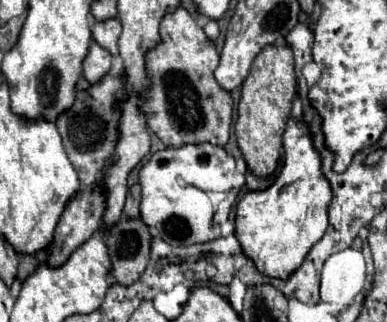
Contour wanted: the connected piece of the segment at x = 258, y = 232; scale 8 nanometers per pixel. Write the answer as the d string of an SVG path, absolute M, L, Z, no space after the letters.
M288 119L284 133L284 167L276 181L266 191L250 191L246 193L236 207L236 229L234 235L240 241L242 253L256 265L262 275L274 279L288 279L304 261L312 245L326 233L328 229L328 205L332 201L332 189L328 181L320 173L320 157L314 151L308 127L304 123Z

